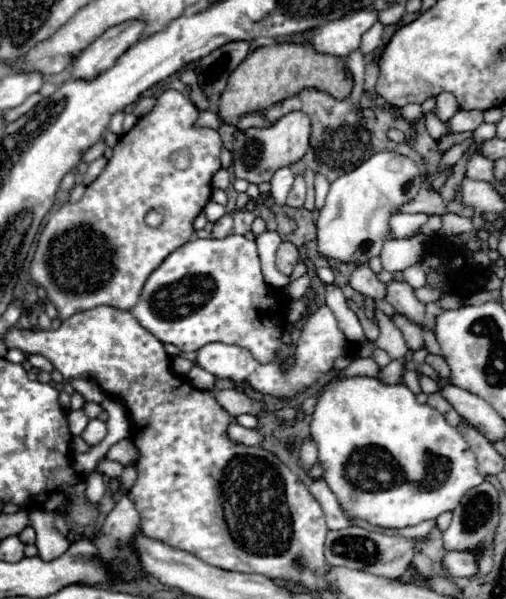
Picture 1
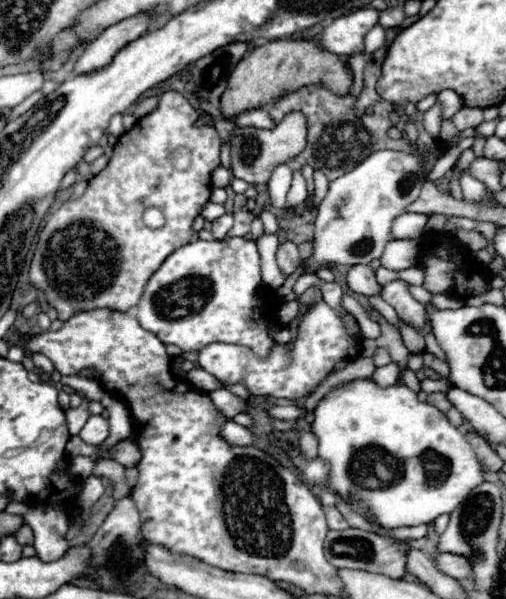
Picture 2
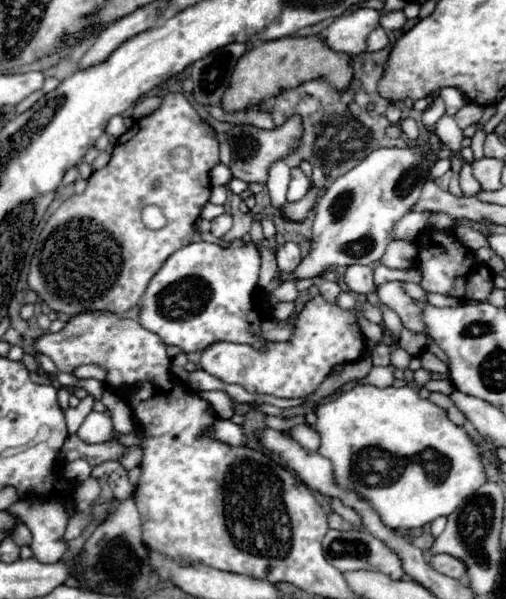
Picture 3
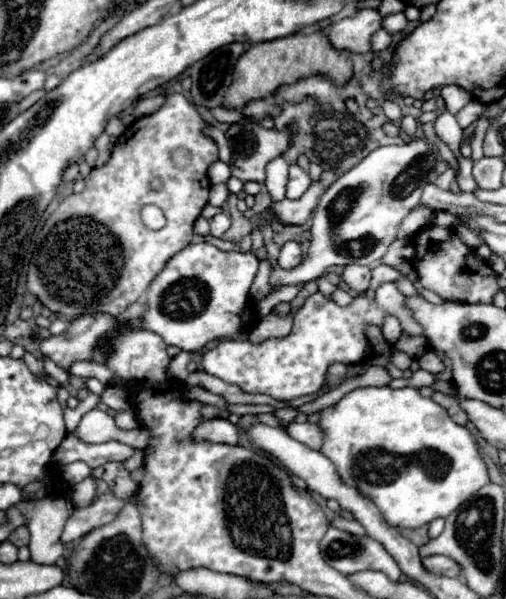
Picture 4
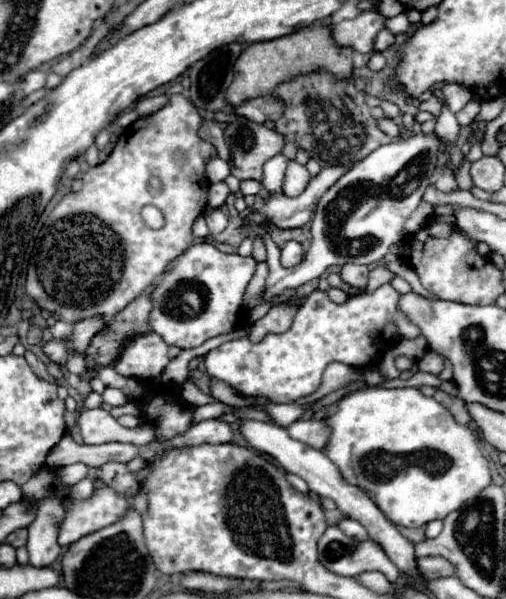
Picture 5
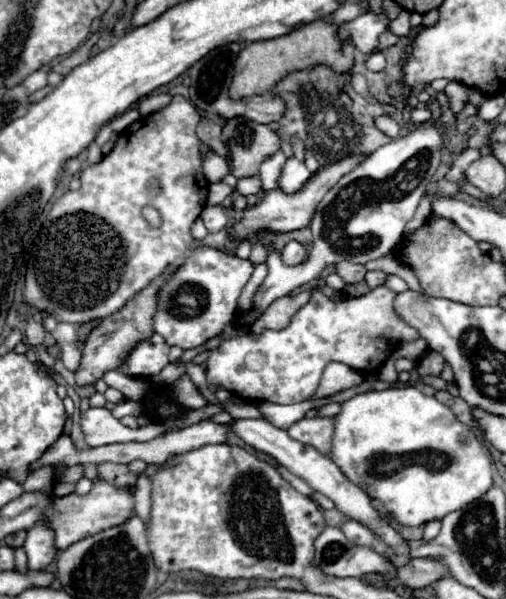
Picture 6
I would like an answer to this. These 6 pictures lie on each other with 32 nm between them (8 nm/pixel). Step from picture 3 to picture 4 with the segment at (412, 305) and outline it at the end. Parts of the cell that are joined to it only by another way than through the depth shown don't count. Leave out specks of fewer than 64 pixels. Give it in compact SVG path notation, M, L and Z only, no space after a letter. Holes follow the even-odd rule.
M394 282L382 284L376 290L374 300L360 296L354 298L354 302L346 308L316 292L296 312L290 336L282 340L264 340L260 344L224 340L202 354L202 368L224 382L238 384L246 392L268 394L276 400L294 400L300 396L308 396L320 390L324 374L334 362L358 364L366 360L366 356L370 354L370 344L364 330L368 324L382 326L388 312L398 316L404 332L412 336L422 334L422 326L414 318L412 310L406 306L406 296L398 290Z

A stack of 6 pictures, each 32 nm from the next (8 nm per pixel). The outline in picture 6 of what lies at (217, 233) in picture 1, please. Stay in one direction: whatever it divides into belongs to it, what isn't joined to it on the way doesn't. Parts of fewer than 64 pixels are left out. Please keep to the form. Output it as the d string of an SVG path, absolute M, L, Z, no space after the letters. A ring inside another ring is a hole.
M206 206L204 212L200 214L200 218L204 220L208 232L220 232L228 224L228 216L222 206Z

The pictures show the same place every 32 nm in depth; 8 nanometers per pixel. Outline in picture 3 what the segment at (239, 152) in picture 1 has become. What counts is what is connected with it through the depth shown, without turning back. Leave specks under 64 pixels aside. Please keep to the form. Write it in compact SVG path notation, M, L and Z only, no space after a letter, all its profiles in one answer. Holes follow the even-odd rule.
M298 114L286 118L286 122L274 130L260 130L256 126L234 126L228 132L228 142L232 146L232 164L230 164L232 174L248 184L252 182L266 184L270 166L278 160L284 160L294 150L298 150L302 142L302 134L304 134L304 126Z

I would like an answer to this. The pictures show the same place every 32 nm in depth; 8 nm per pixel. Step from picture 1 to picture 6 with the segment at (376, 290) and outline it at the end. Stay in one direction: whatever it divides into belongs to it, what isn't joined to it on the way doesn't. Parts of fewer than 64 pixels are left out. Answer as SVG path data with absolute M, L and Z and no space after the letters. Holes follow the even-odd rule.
M344 262L344 264L336 264L336 272L342 276L342 280L346 284L360 284L360 282L364 282L368 270L362 264L348 264L348 262Z

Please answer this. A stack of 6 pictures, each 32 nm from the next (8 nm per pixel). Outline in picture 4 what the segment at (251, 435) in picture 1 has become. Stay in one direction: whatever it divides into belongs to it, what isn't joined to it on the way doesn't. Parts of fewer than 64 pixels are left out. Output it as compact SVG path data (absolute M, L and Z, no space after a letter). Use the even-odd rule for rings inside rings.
M212 418L212 420L206 420L204 424L200 424L200 428L194 432L194 440L238 444L240 442L240 430L224 418Z

